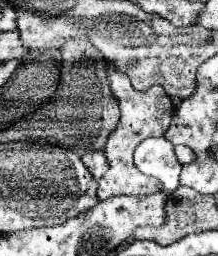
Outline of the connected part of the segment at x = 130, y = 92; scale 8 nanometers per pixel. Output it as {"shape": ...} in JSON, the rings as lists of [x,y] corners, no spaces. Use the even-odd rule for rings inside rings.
{"shape":[[[105,57],[101,61],[107,65],[107,81],[109,81],[111,93],[119,101],[121,121],[119,121],[119,131],[115,131],[115,135],[111,135],[107,139],[107,145],[103,149],[105,157],[109,161],[109,171],[99,181],[97,197],[99,199],[109,199],[113,195],[149,195],[149,193],[157,193],[157,191],[161,191],[161,183],[157,183],[157,179],[151,179],[151,177],[143,175],[135,167],[133,151],[143,139],[161,137],[167,131],[167,127],[171,125],[171,119],[175,115],[175,105],[173,105],[171,97],[165,95],[165,89],[161,89],[159,85],[153,85],[149,91],[137,91],[135,87],[131,87],[129,77],[125,73],[113,69]]]}

